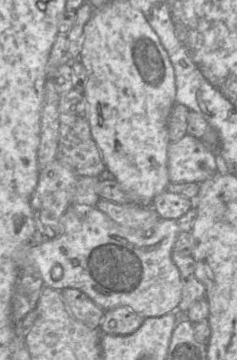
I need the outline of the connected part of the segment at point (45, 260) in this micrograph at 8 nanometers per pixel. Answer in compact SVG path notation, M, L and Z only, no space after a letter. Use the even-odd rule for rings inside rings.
M73 203L63 214L60 221L63 226L63 232L61 235L49 239L43 243L31 245L23 253L22 267L32 267L33 269L37 270L44 282L45 287L51 287L53 289L60 289L60 290L65 288L79 289L80 291L85 293L88 297L90 297L104 311L114 309L117 307L127 306L144 317L159 317L171 312L176 312L178 310L182 298L182 282L179 269L172 260L172 253L173 250L175 249L176 239L179 233L182 232L178 225L177 220L161 218L161 220L156 224L156 226L151 231L147 233L135 232L130 228L119 225L105 213L98 210L96 206ZM55 265L61 265L63 269L63 275L59 280L53 280L53 278L51 277L51 270Z

